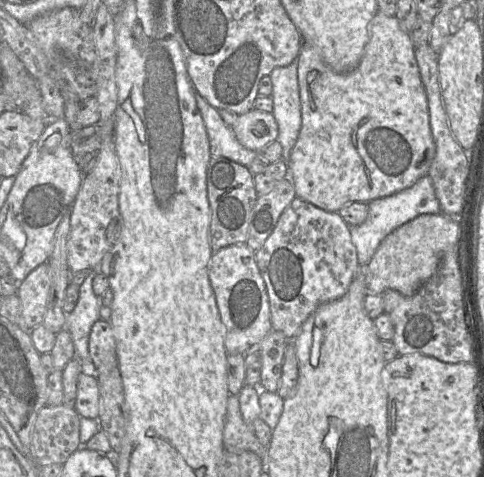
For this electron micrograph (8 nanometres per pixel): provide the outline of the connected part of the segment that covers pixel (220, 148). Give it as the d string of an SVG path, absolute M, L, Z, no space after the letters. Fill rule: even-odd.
M197 92L195 99L206 127L210 155L225 157L243 166L249 166L258 156L257 153L245 148L238 142L231 127L225 124L218 110Z

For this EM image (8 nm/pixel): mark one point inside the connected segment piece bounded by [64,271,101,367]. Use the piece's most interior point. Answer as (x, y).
(79, 322)

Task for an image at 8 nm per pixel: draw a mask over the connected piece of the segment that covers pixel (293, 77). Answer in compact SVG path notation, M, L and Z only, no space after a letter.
M298 61L277 67L270 74L272 81L272 114L278 124L277 141L282 146L286 164L301 129L301 103L298 84Z

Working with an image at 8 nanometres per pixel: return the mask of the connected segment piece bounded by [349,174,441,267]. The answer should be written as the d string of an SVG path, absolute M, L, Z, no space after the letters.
M427 174L420 177L412 186L400 192L368 202L368 216L365 221L359 225L349 226L359 265L366 267L382 240L398 227L421 214L438 213L441 213L440 204L435 195L433 181Z

